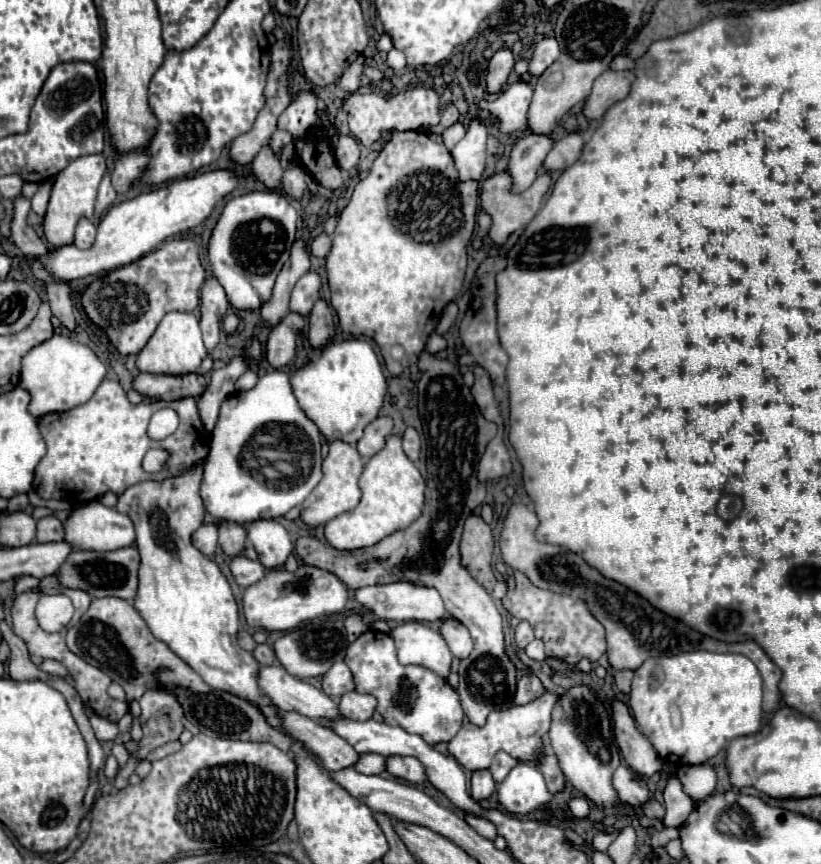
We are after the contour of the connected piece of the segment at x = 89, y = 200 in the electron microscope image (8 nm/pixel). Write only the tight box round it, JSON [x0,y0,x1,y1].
[43,154,107,246]

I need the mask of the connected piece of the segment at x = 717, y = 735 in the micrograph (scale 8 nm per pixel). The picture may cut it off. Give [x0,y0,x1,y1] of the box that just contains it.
[629,650,761,766]

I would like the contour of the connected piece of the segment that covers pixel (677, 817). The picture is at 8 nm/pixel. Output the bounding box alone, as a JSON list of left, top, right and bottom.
[663,776,695,828]

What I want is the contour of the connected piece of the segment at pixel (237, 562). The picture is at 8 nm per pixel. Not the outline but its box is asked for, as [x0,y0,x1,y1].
[229,556,265,588]

